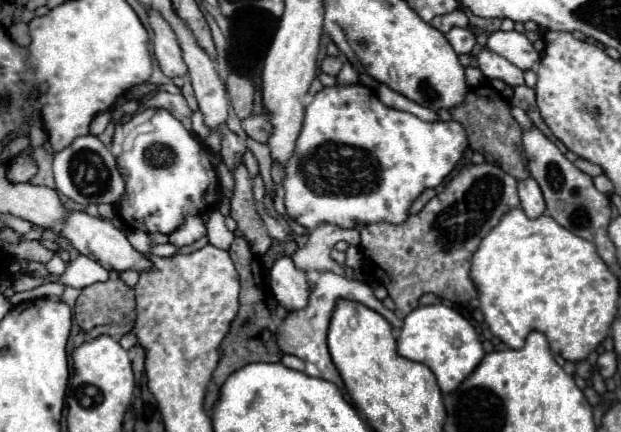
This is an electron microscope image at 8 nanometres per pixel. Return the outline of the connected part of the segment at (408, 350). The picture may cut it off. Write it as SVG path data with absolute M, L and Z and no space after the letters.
M432 304L418 306L406 316L398 336L398 354L426 364L434 372L440 390L448 394L456 390L456 386L460 386L460 382L480 364L480 358L484 358L484 348L474 326L462 314L446 304Z

